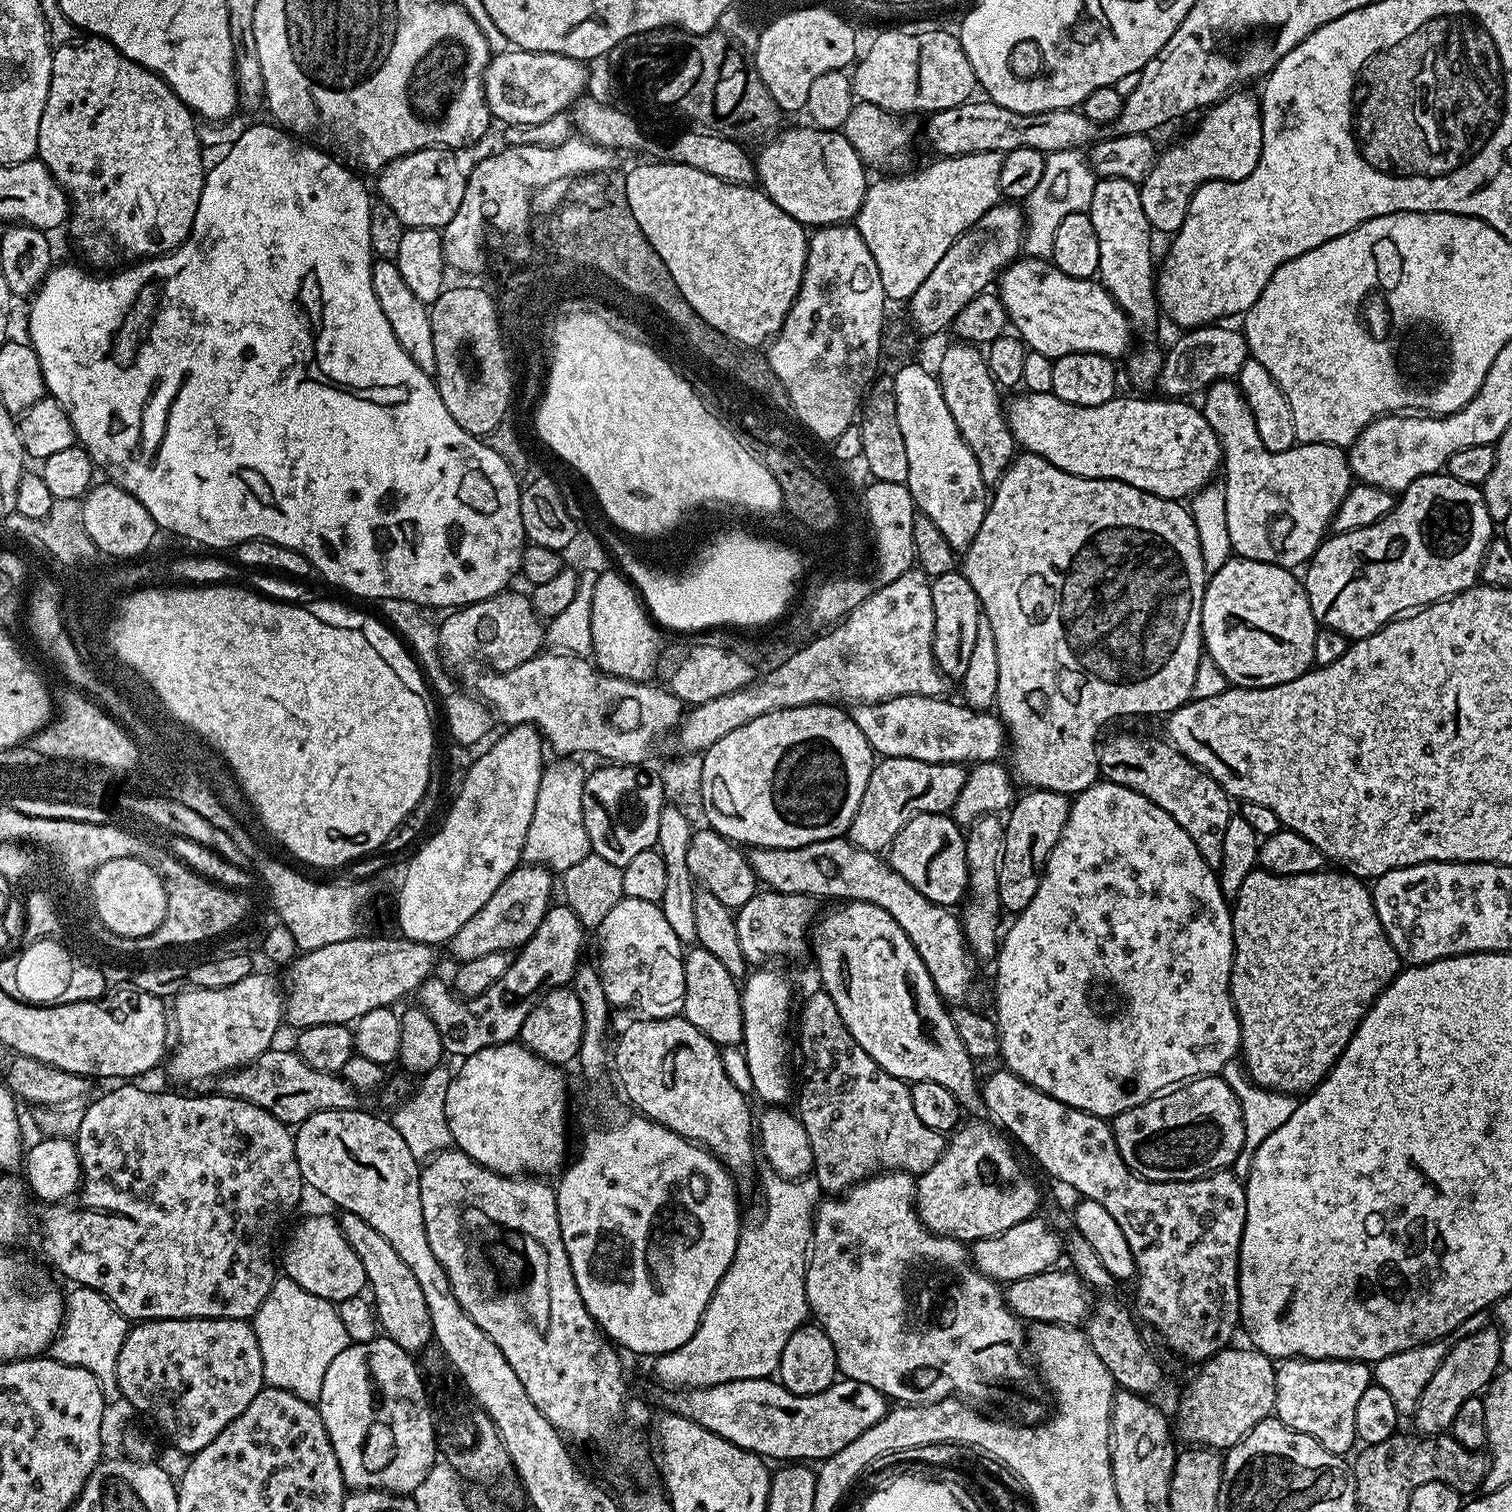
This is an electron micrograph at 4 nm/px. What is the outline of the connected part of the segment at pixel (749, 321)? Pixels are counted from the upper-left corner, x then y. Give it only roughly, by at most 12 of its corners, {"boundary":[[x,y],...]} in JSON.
{"boundary":[[688,165],[624,176],[699,317],[780,331],[809,233],[759,187]]}

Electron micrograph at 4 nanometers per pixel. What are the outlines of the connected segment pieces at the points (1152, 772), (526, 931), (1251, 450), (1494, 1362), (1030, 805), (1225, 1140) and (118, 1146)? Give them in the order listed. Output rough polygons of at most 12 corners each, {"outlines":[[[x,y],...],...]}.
{"outlines":[[[1124,732],[1100,776],[1162,806],[1219,869],[1233,797],[1171,743]],[[514,869],[450,941],[456,962],[511,953],[542,926],[553,873]],[[1239,383],[1202,398],[1233,553],[1289,570],[1354,483],[1345,449],[1271,452]],[[1465,1333],[1423,1390],[1415,1431],[1451,1429],[1501,1367],[1503,1337]],[[1033,788],[1004,826],[998,898],[1030,906],[1068,821],[1063,792]],[[1220,1074],[1111,1117],[1144,1180],[1231,1169],[1242,1106]],[[112,1086],[44,1256],[130,1322],[246,1320],[289,1125]]]}

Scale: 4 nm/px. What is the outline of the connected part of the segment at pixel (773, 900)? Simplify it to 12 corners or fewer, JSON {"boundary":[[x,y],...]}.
{"boundary":[[757,890],[735,913],[747,963],[810,948],[817,901]]}

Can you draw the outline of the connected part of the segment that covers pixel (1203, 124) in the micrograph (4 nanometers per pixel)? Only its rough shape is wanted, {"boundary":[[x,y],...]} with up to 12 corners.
{"boundary":[[1229,92],[1139,185],[1157,233],[1175,234],[1211,180],[1262,154],[1260,102]]}

